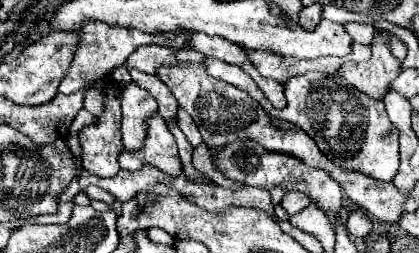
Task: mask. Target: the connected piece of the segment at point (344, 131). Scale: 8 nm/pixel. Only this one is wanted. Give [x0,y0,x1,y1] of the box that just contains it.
[206,58,398,180]

